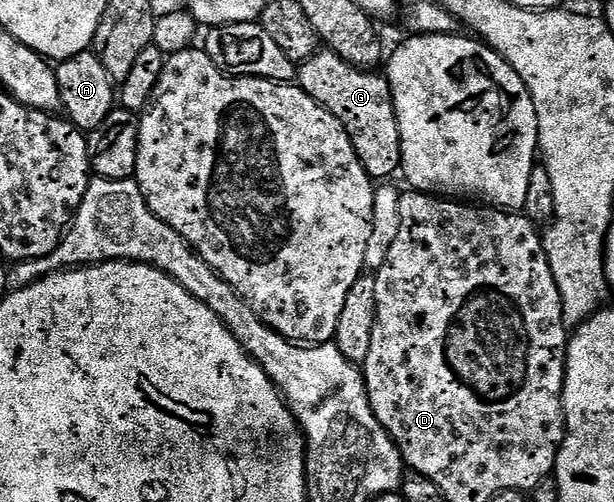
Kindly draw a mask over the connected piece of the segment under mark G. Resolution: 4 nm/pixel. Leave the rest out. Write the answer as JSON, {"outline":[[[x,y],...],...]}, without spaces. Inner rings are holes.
{"outline":[[[319,50],[314,53],[311,60],[301,61],[296,72],[296,83],[320,106],[324,106],[344,126],[364,170],[375,182],[386,182],[391,179],[393,172],[397,173],[402,167],[402,139],[400,138],[400,126],[394,109],[394,99],[390,89],[390,81],[385,75],[374,70],[363,70],[349,64],[344,58],[340,58],[329,50]]]}

